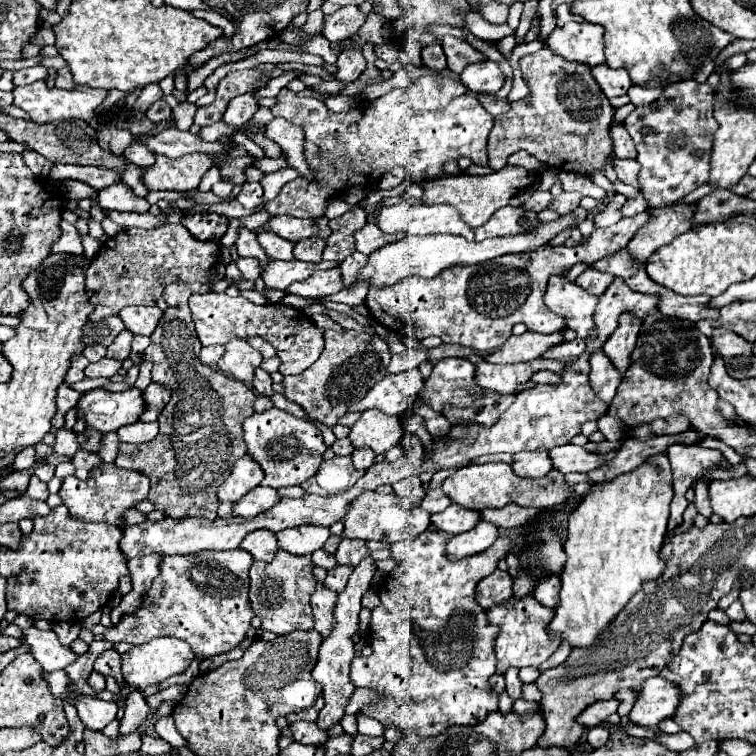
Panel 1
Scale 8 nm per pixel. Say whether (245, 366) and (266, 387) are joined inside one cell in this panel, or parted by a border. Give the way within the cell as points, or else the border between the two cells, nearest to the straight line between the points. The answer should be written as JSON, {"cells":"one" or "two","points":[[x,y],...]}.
{"cells":"two","points":[[252,387],[255,370],[258,370],[260,368]]}

